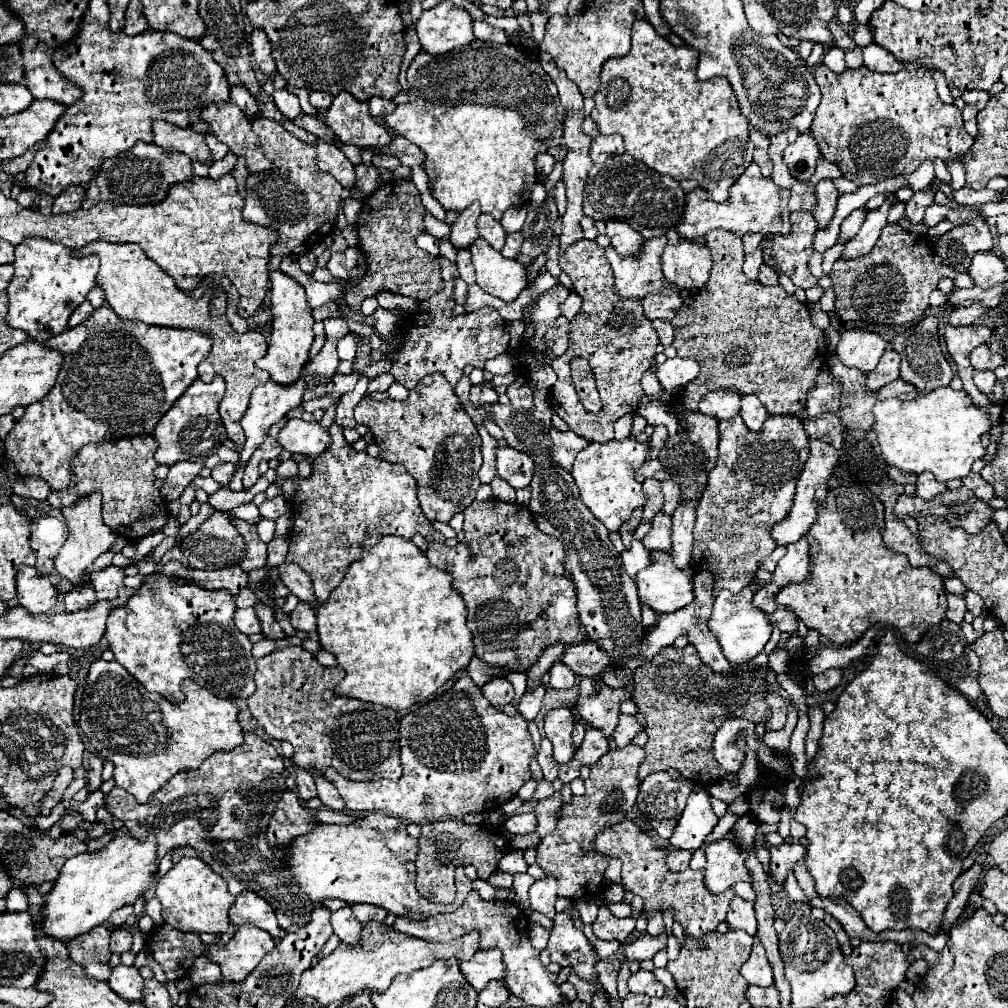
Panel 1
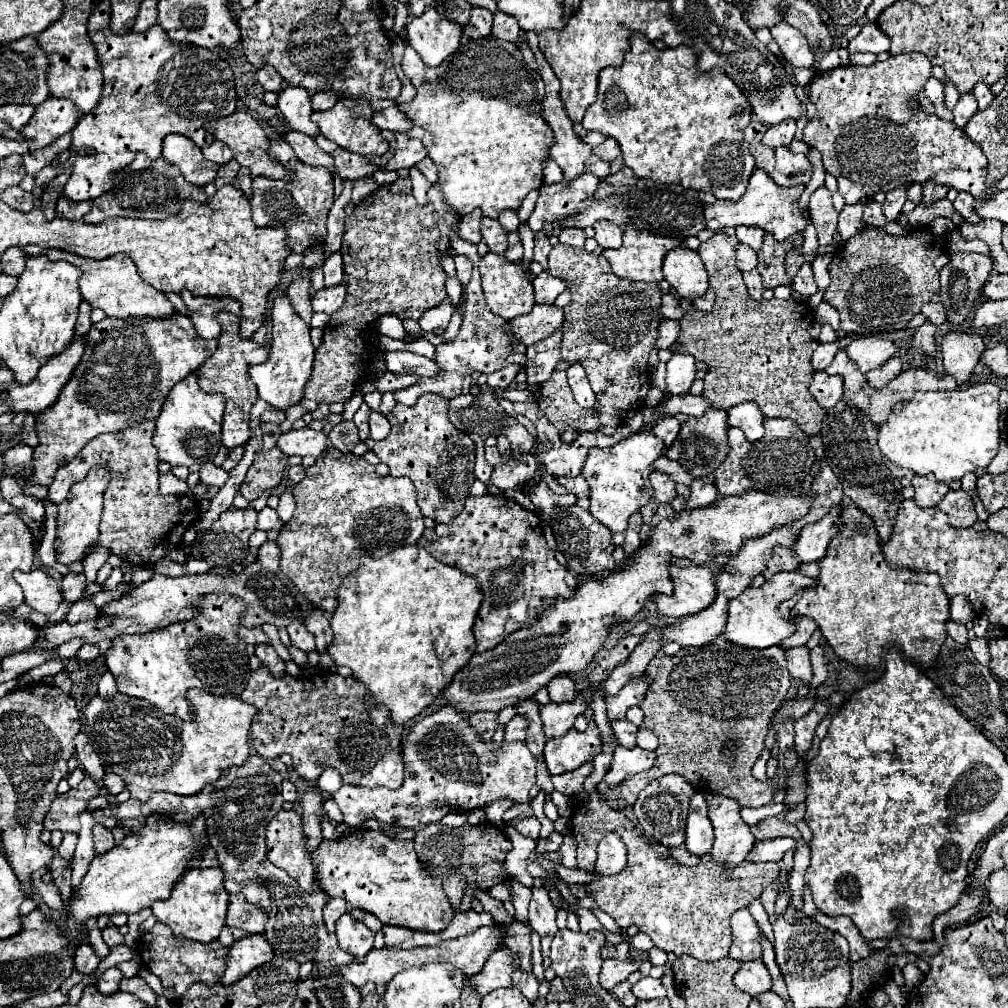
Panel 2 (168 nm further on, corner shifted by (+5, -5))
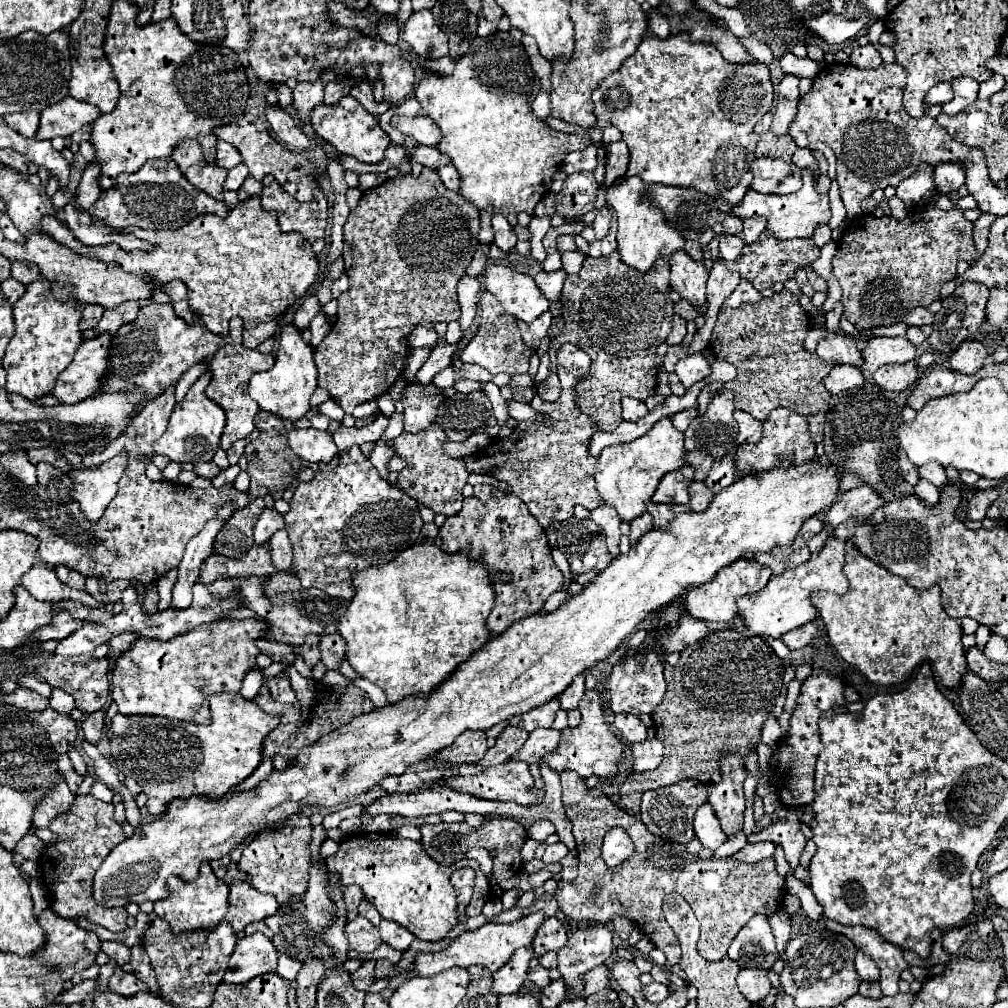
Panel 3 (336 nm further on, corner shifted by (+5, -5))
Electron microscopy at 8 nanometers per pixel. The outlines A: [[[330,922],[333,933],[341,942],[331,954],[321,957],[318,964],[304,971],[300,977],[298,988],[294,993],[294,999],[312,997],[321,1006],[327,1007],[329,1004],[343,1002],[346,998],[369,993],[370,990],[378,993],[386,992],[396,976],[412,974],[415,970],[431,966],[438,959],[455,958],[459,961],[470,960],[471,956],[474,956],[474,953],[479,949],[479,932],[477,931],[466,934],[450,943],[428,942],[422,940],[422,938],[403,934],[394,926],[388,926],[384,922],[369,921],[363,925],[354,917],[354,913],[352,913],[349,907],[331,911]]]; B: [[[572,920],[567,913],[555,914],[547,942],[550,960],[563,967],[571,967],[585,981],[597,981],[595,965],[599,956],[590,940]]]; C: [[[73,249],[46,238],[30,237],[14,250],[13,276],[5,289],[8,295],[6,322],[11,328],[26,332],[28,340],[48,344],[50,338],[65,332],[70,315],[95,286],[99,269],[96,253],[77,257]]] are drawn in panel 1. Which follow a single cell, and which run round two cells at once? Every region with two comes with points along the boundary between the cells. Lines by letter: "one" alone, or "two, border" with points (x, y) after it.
A: two, border (363, 925), (360, 930), (359, 939), (355, 943), (341, 941)
B: one
C: one

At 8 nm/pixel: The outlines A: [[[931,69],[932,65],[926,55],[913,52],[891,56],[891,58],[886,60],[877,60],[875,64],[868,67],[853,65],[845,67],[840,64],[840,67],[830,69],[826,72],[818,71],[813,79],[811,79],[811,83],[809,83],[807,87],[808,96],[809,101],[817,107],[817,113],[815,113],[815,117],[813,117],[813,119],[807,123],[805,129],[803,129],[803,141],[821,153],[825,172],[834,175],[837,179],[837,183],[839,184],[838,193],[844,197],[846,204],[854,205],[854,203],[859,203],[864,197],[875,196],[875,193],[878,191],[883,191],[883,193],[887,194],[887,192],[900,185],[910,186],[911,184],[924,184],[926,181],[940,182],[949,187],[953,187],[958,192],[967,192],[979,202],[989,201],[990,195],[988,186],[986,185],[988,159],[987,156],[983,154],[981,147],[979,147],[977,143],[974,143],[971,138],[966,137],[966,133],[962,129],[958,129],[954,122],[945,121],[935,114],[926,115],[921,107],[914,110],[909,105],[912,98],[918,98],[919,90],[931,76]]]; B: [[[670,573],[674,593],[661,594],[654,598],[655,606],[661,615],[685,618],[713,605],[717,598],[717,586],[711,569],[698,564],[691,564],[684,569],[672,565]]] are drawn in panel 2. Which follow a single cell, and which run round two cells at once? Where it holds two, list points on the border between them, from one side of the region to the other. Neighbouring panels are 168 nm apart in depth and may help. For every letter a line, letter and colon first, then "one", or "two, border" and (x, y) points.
A: one
B: one

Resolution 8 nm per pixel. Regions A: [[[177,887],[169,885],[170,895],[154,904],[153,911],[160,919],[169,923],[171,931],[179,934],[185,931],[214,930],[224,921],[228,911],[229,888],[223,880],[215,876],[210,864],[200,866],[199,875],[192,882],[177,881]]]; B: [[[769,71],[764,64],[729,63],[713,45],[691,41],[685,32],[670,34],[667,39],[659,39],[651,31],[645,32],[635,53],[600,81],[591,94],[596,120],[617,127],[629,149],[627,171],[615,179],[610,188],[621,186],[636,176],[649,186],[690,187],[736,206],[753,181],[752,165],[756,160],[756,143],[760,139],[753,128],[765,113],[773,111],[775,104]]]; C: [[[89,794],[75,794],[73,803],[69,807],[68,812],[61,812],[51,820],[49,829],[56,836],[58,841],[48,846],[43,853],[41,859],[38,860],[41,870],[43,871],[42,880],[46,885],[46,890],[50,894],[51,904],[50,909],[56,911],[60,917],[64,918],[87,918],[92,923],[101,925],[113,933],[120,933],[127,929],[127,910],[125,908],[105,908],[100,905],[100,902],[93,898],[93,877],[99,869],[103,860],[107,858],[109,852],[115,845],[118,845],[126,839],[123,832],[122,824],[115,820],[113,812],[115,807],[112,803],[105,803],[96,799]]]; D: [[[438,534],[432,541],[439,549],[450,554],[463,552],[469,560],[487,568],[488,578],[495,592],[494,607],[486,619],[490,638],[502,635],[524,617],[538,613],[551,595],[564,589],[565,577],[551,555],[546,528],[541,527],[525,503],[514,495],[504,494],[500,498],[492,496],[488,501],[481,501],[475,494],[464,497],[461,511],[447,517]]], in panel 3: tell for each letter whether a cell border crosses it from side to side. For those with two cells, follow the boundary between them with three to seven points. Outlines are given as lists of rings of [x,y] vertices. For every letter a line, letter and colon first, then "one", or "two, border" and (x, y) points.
A: one
B: one
C: one
D: one

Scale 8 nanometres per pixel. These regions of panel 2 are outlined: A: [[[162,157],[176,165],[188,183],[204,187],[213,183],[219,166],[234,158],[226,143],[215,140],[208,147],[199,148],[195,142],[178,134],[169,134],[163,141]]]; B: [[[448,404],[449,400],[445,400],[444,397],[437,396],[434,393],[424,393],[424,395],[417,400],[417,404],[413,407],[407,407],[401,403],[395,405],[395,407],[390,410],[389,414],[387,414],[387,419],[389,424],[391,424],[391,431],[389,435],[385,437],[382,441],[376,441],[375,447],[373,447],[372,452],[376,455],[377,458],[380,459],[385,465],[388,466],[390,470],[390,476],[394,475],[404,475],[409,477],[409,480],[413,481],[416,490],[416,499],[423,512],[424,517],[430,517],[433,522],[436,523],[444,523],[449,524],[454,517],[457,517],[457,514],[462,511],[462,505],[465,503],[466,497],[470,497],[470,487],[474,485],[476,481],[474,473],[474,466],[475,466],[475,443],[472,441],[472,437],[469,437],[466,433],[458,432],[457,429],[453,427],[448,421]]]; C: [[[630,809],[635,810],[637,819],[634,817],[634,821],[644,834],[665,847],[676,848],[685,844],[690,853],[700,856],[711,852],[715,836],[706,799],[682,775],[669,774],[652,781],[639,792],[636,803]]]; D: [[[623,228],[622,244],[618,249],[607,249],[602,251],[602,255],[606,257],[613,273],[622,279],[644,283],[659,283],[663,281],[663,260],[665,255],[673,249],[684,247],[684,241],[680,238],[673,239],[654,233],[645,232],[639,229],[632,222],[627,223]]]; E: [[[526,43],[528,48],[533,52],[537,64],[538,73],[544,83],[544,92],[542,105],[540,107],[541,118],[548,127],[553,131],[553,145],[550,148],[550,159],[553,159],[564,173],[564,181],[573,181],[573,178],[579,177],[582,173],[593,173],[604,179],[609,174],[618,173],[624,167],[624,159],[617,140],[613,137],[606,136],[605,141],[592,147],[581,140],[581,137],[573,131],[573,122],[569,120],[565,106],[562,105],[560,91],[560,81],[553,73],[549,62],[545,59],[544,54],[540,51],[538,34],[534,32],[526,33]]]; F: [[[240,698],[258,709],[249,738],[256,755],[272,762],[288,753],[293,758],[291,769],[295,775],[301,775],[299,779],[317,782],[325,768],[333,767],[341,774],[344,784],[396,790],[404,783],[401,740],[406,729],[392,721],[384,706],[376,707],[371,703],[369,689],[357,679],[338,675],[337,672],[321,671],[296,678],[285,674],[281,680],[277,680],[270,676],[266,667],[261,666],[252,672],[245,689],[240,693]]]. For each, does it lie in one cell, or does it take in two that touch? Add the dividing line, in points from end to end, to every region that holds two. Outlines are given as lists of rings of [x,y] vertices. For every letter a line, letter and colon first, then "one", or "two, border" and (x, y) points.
A: two, border (201, 148), (201, 153), (218, 166)
B: one
C: two, border (696, 792), (689, 802), (685, 821), (684, 843)
D: one
E: two, border (594, 147), (591, 151), (608, 163), (610, 173)
F: one

